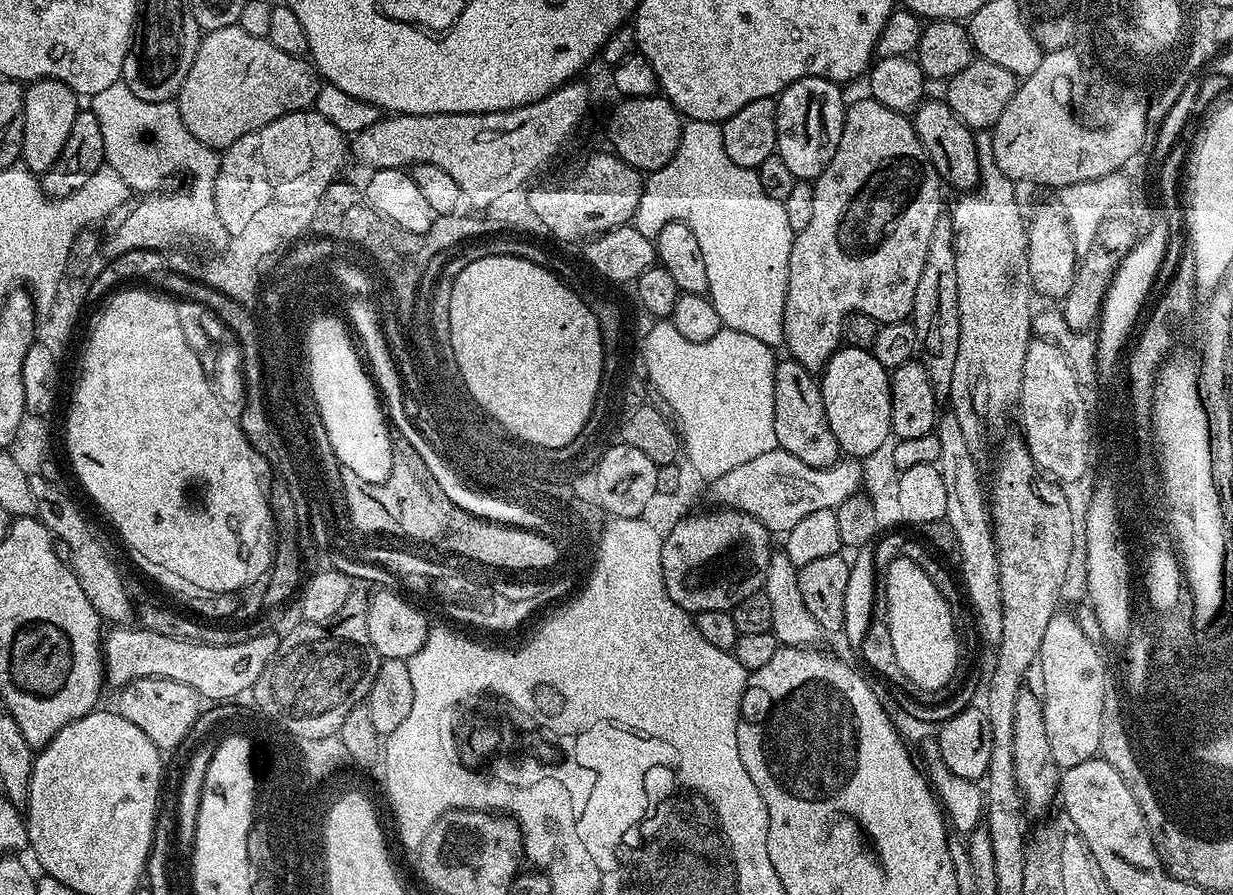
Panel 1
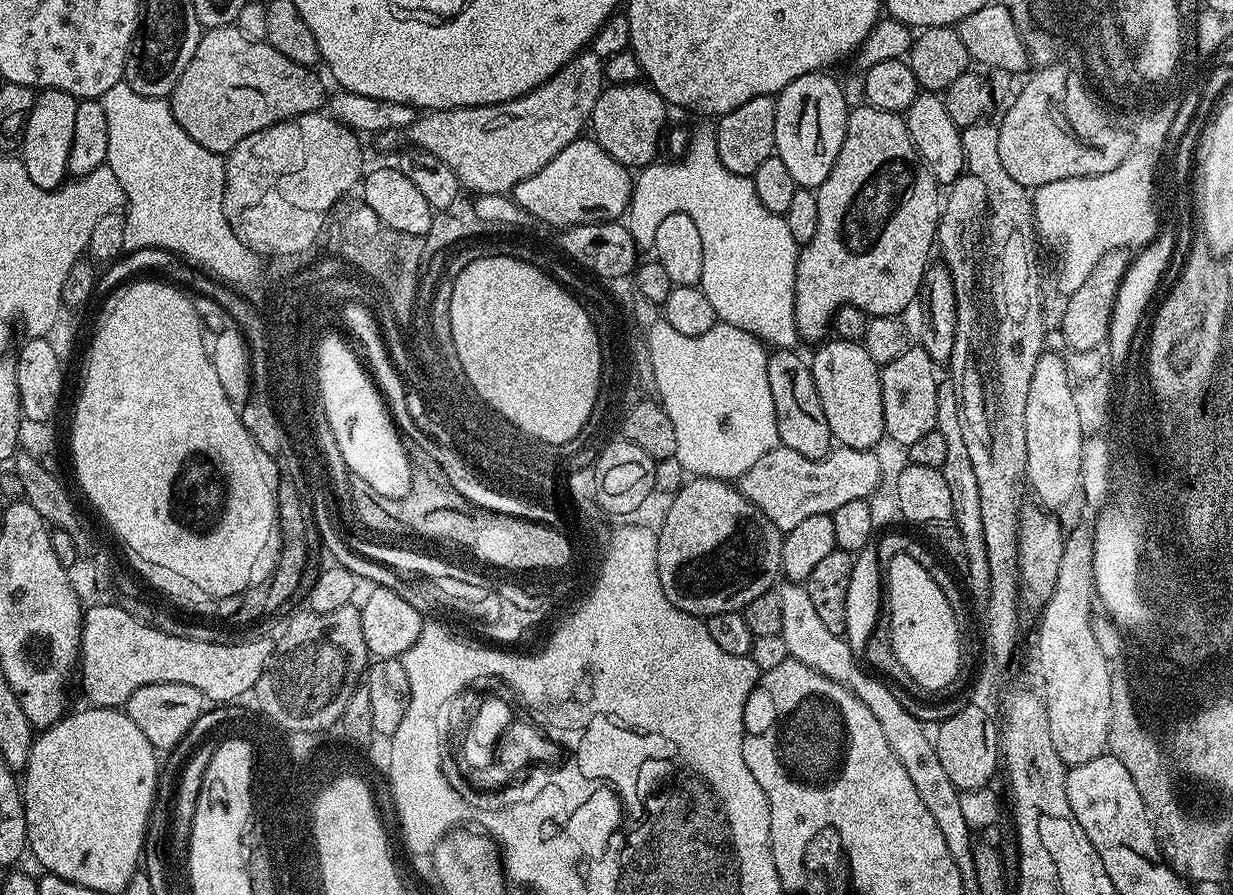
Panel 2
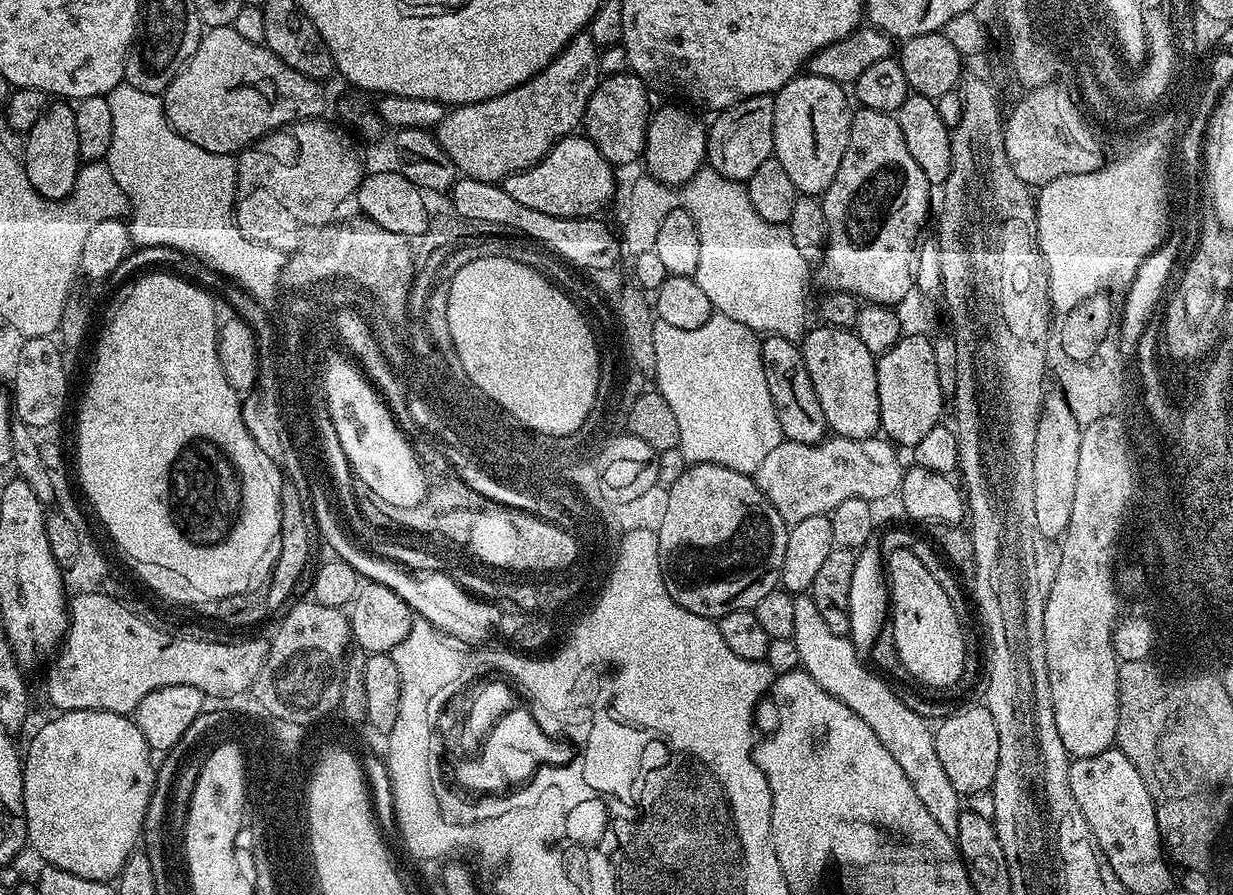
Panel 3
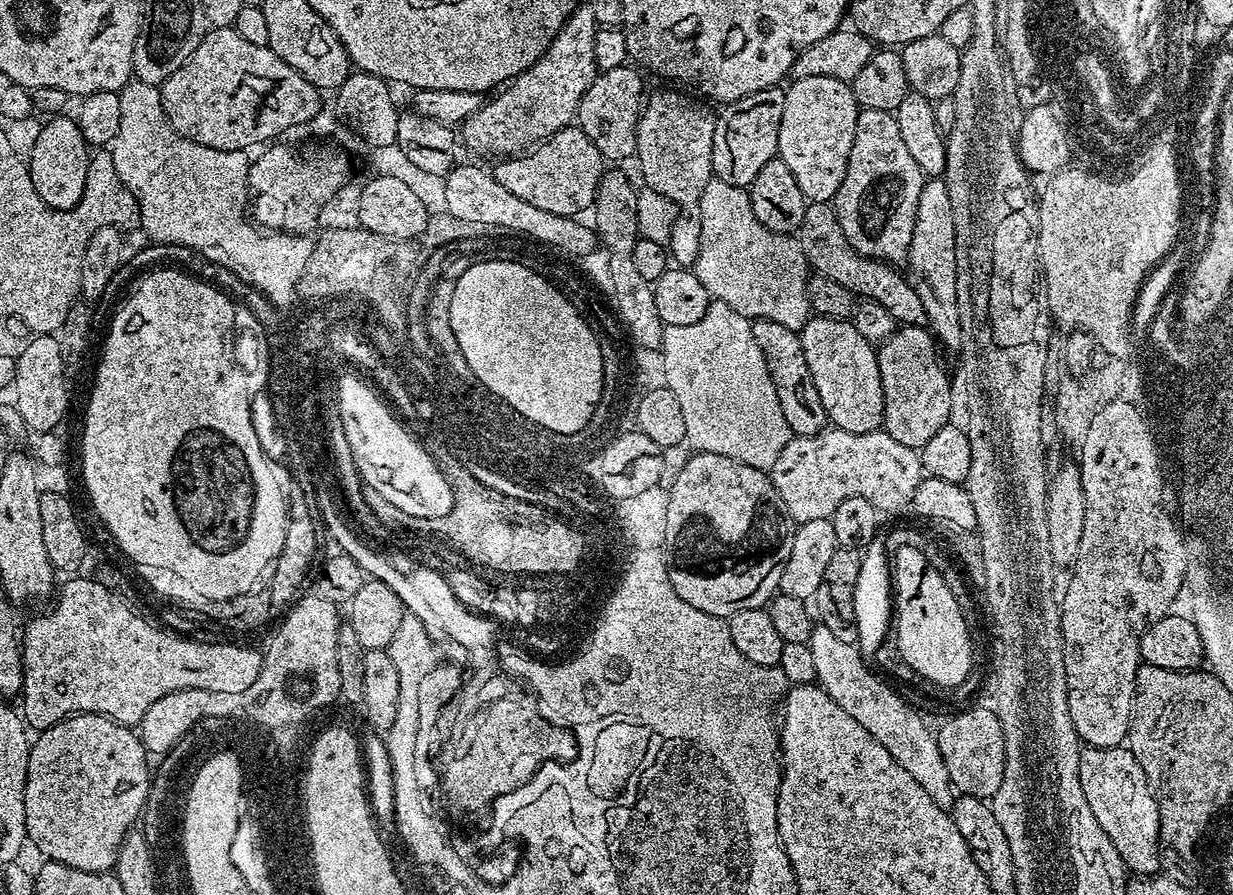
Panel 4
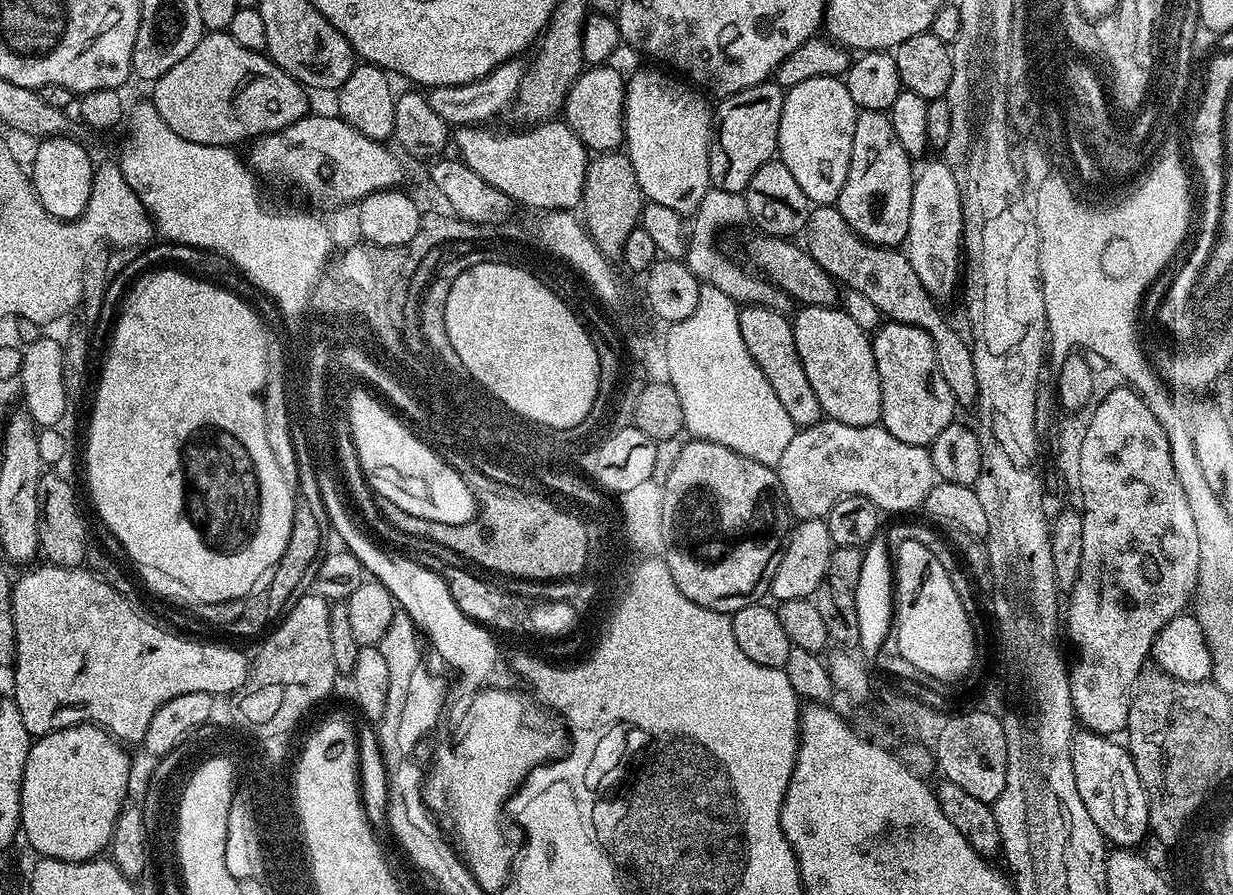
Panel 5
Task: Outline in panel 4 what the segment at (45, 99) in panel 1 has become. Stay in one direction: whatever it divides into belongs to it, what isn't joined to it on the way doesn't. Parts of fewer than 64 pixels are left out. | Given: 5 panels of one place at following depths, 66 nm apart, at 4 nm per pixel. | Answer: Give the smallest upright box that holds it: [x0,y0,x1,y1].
[26,114,90,210]

